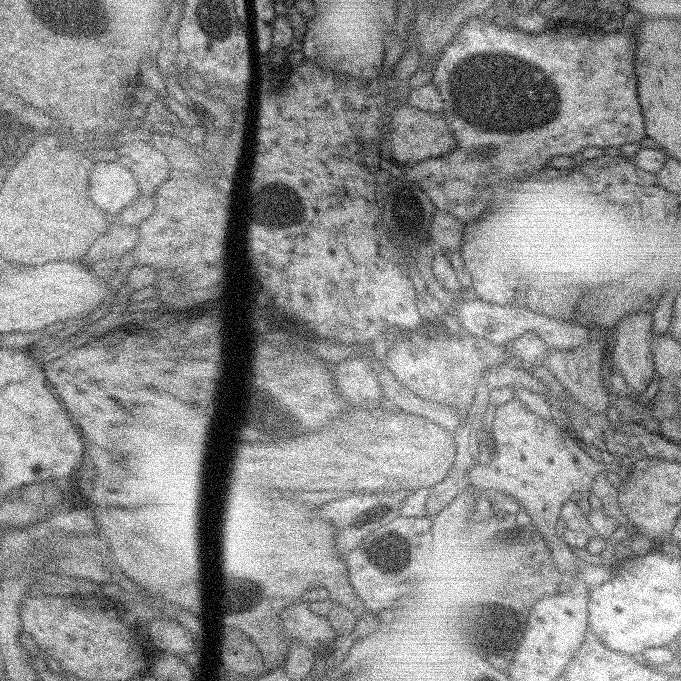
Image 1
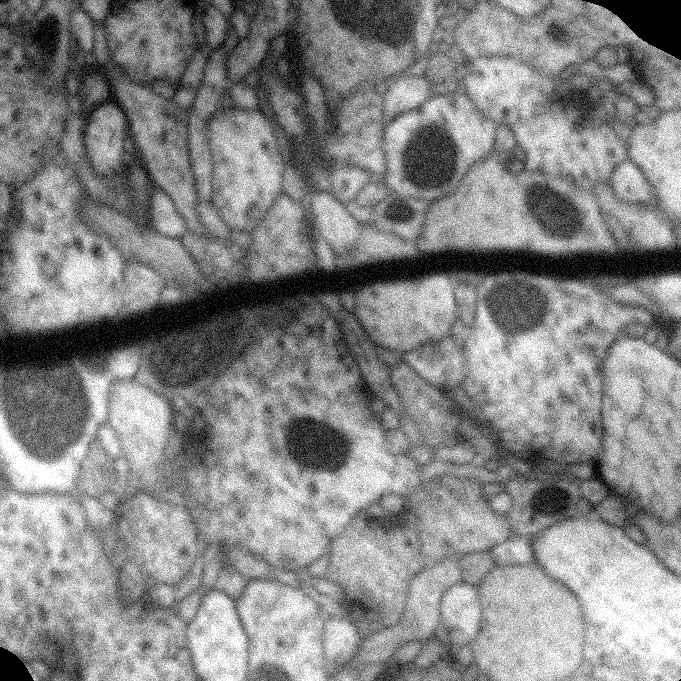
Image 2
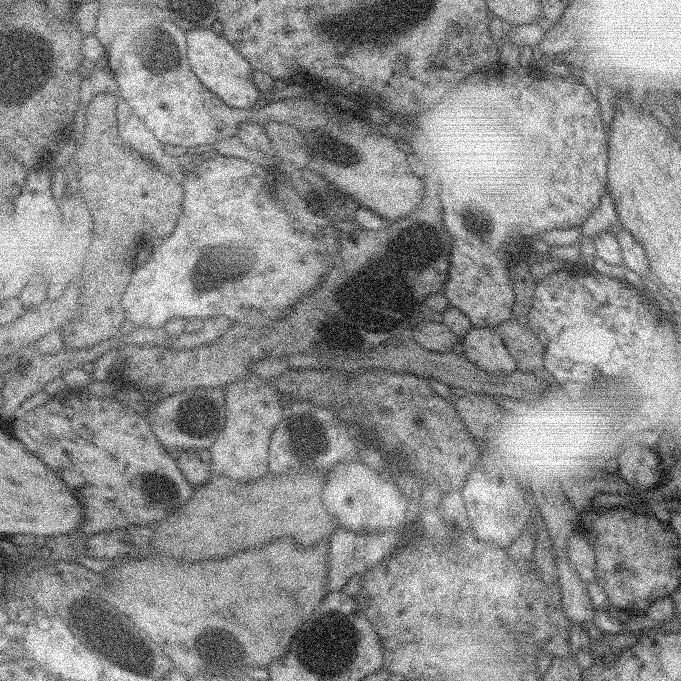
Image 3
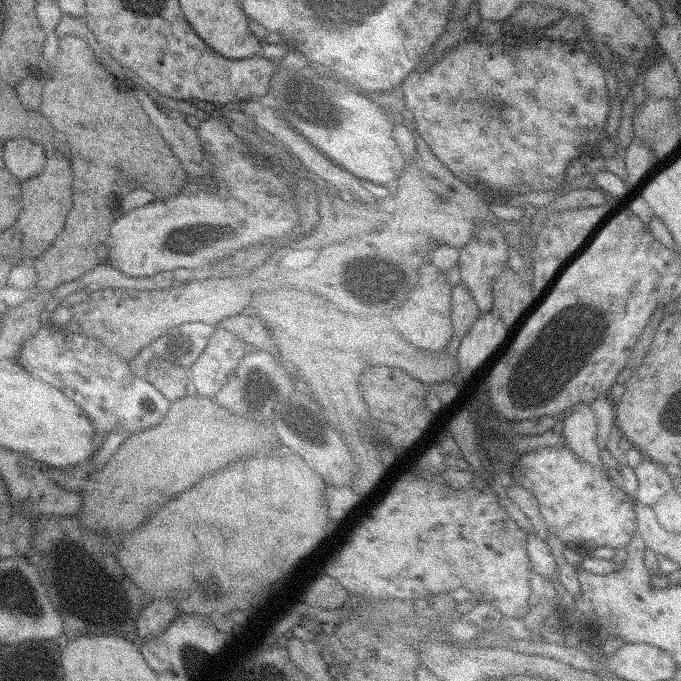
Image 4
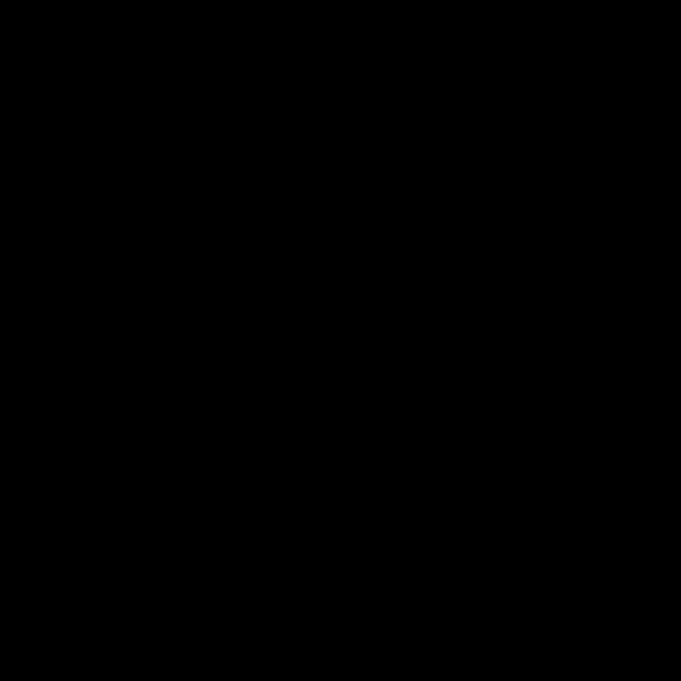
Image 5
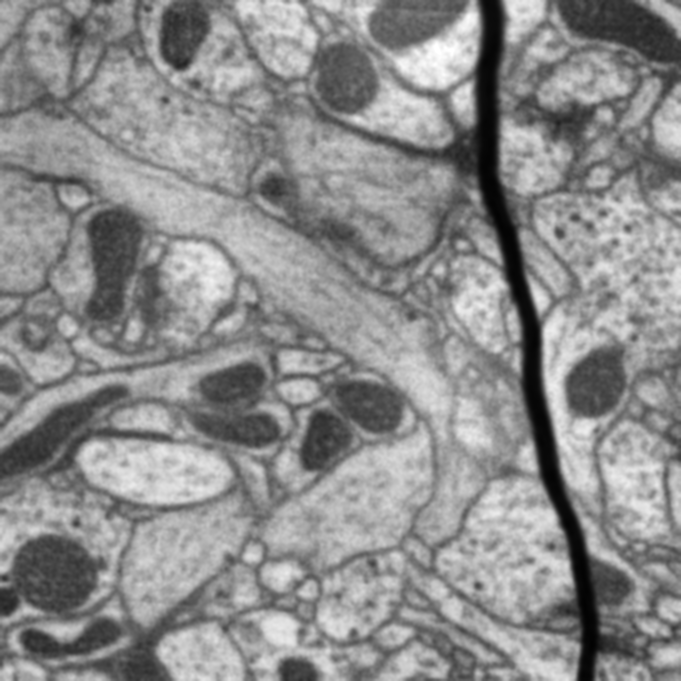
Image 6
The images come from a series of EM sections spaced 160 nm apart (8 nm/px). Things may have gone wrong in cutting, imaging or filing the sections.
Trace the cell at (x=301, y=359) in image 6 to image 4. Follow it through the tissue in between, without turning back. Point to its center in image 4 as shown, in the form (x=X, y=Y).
(x=184, y=345)

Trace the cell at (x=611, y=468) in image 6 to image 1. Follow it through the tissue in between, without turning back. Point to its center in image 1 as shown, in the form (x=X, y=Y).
(x=657, y=488)

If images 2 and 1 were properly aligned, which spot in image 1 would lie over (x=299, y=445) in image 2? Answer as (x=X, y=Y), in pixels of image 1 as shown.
(x=285, y=201)

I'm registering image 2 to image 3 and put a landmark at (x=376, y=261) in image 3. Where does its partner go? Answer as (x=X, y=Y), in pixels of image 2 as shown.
(x=204, y=362)

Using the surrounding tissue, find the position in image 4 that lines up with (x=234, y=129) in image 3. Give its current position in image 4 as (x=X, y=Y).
(x=229, y=83)

